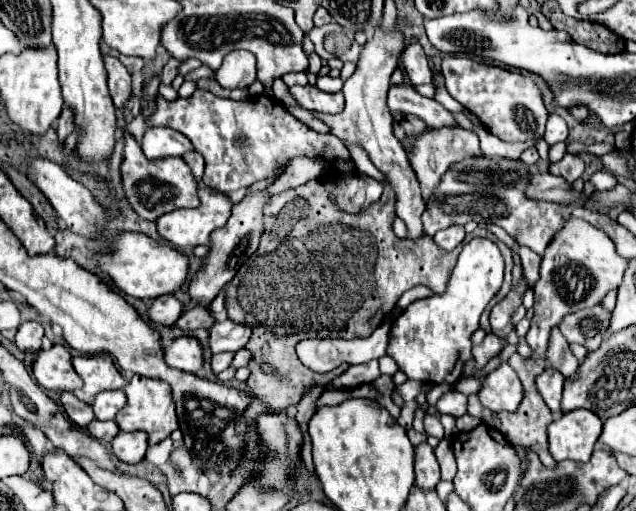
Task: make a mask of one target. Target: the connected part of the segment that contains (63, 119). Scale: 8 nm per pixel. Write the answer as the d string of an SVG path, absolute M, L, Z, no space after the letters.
M64 107L60 113L60 119L58 119L58 127L56 127L58 139L64 141L72 133L72 129L74 129L74 115L72 115L72 111L68 111L68 107Z

